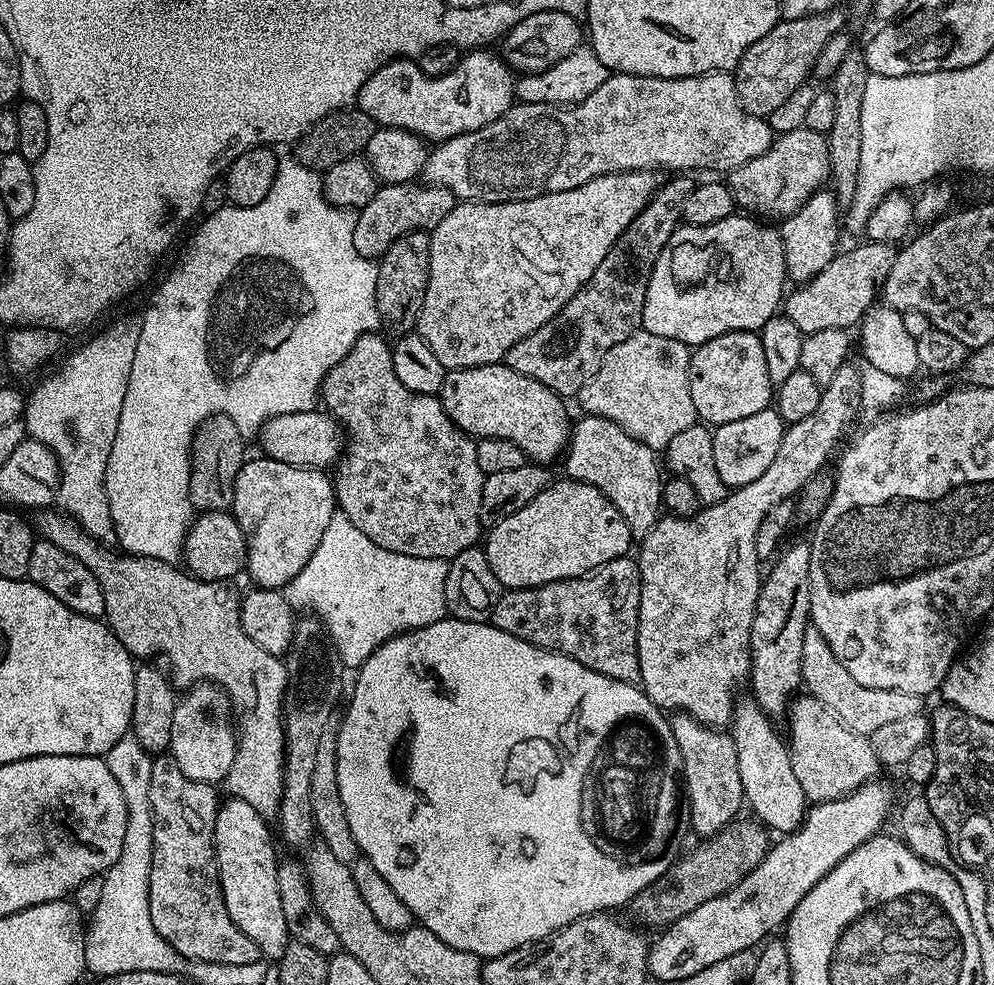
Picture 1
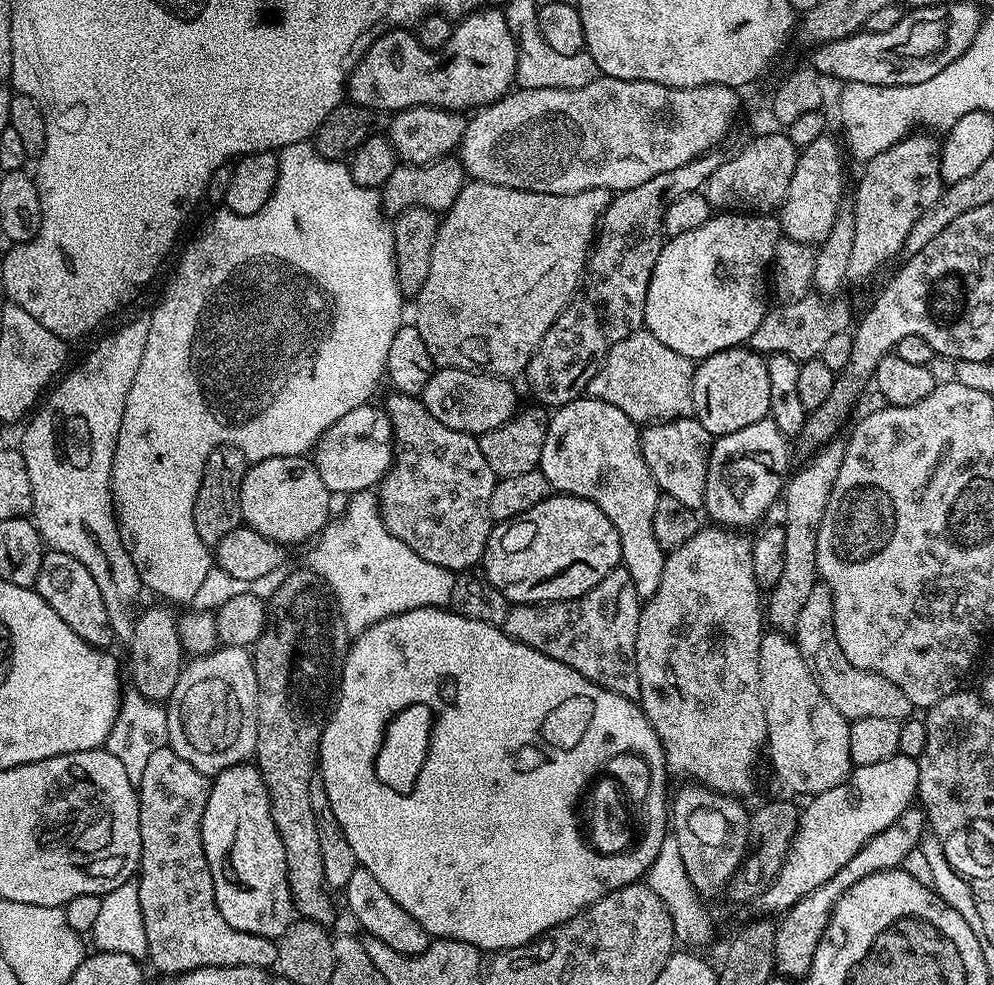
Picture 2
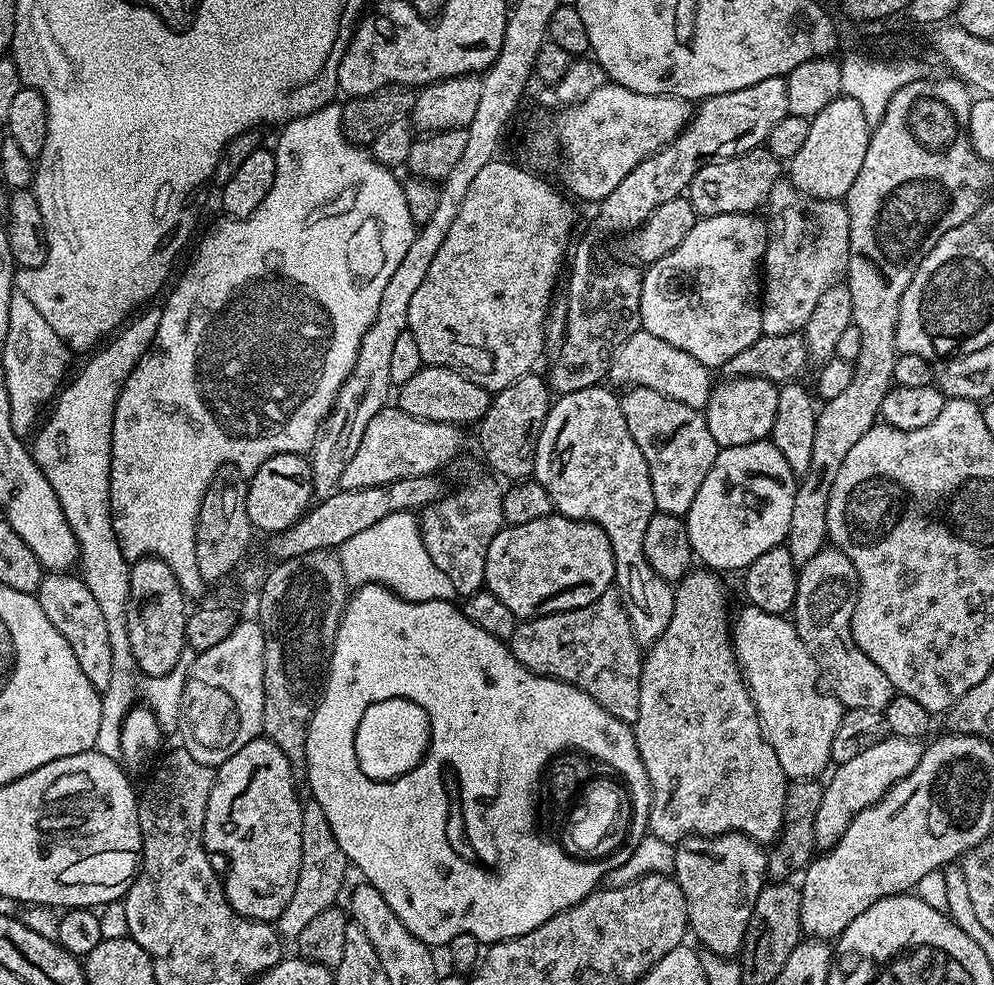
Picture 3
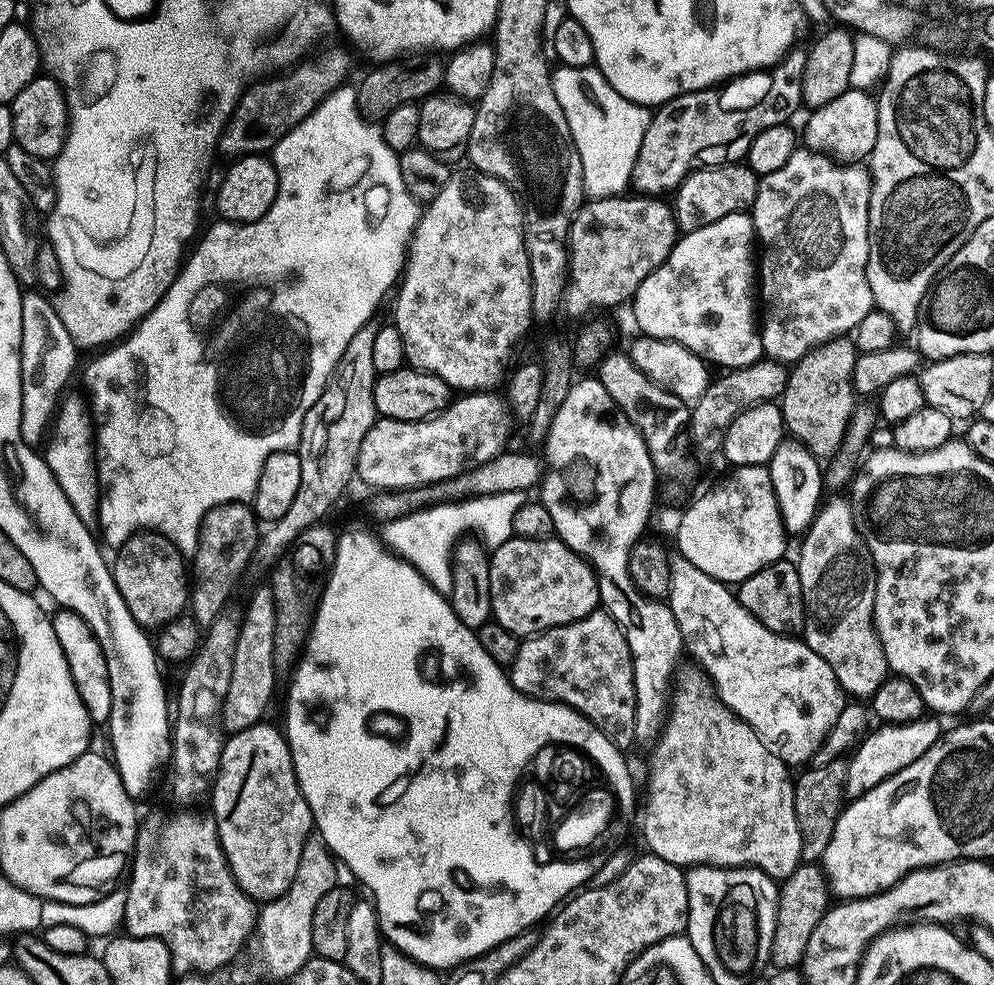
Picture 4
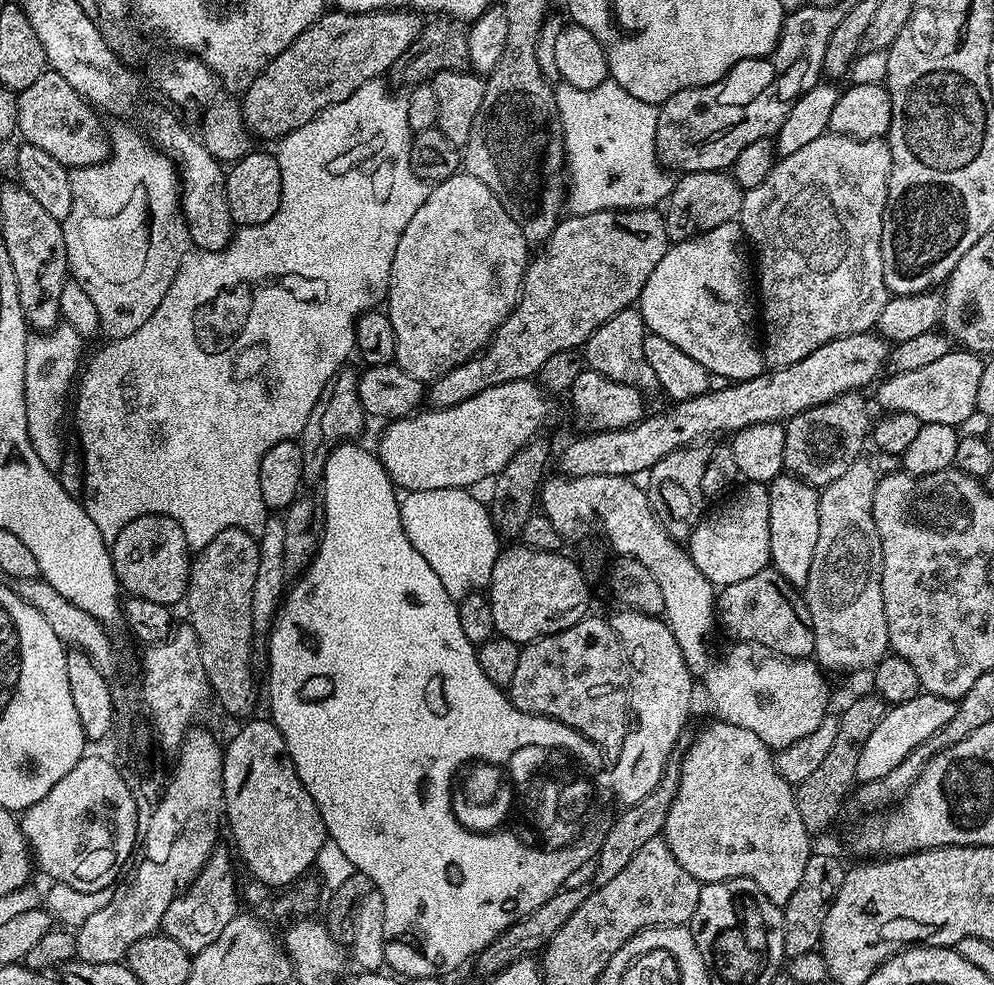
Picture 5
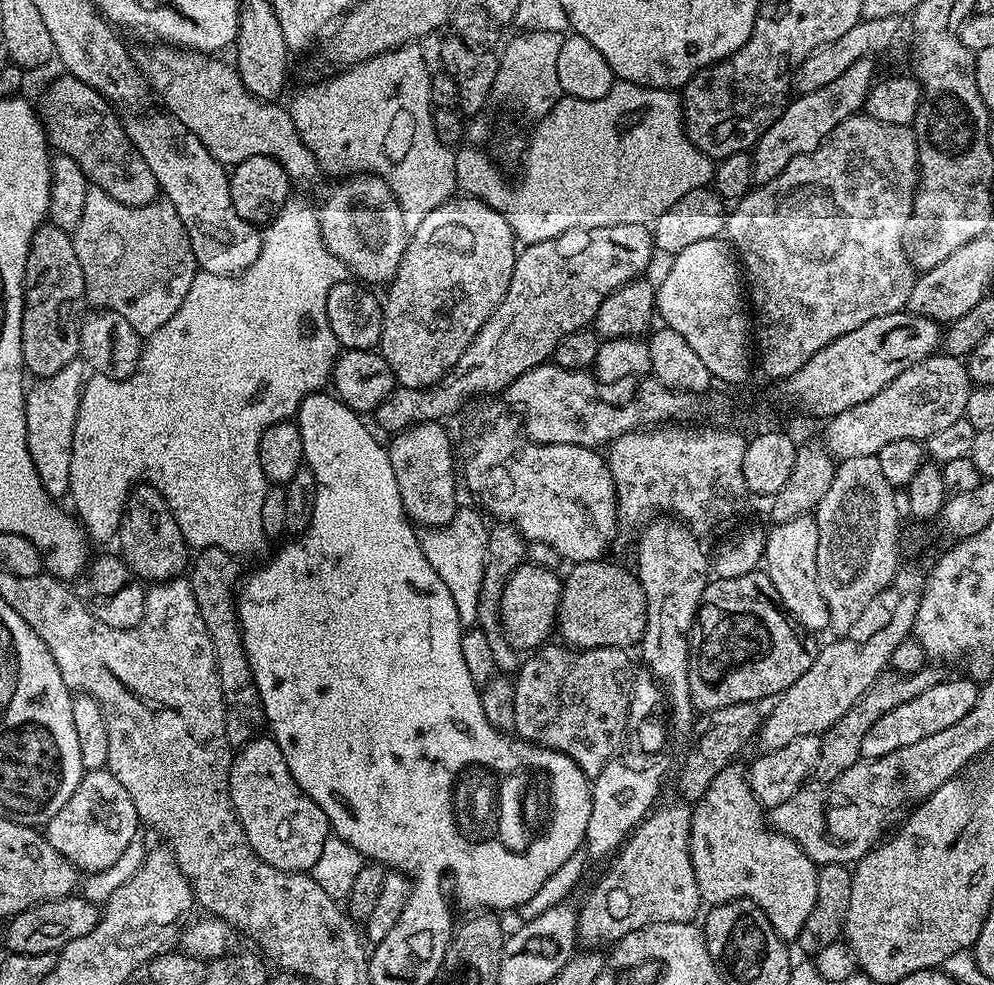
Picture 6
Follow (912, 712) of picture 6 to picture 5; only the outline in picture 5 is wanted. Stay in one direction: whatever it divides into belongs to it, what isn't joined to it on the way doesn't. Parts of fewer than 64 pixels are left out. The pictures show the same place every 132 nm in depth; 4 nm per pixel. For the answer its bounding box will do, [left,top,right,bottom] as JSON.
[857,694,957,784]

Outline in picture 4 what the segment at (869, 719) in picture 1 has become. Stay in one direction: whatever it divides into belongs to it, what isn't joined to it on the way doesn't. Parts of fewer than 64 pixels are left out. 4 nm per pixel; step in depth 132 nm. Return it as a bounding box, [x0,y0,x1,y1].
[796,494,890,698]

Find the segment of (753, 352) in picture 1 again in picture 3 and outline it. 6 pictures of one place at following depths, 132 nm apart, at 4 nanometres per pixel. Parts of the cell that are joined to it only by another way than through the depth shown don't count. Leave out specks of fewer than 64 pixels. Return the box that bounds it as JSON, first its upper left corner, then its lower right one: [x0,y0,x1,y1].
[702,376,779,448]

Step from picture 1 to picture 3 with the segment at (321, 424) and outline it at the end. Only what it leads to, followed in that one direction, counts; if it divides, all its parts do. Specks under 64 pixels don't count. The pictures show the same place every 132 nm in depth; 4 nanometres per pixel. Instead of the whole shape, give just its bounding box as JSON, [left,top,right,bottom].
[340,406,464,488]

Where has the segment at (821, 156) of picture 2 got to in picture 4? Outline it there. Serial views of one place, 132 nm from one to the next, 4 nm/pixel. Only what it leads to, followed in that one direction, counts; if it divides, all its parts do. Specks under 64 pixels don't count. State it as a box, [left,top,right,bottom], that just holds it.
[802,88,878,162]

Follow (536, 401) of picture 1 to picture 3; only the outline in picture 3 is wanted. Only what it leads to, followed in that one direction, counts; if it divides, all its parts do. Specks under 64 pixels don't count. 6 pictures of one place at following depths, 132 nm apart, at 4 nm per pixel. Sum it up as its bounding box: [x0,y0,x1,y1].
[394,366,490,426]

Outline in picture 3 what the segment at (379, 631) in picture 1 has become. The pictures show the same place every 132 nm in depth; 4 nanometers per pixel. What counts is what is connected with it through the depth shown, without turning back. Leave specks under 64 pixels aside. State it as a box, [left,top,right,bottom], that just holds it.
[338,512,457,602]

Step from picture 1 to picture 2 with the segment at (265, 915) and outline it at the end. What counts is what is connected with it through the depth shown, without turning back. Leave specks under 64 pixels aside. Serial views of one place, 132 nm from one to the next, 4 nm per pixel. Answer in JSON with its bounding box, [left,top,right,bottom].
[202,763,294,941]

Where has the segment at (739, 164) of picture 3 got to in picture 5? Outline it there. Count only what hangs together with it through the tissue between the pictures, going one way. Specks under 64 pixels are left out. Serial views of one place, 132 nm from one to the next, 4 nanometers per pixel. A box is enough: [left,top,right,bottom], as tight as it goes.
[662,171,745,241]

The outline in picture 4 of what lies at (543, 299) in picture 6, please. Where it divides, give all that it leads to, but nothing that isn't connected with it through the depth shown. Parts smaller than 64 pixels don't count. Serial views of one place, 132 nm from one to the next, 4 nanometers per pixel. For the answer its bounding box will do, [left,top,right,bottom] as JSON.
[566,194,678,312]

